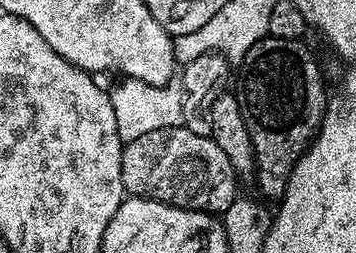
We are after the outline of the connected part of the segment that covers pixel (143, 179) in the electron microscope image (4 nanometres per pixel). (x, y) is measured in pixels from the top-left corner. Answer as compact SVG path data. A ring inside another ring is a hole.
M184 127L147 131L147 135L139 135L139 139L124 142L121 150L121 170L126 194L149 197L153 201L162 201L180 209L221 215L239 196L239 175L231 167L231 159L227 159L227 154L219 147L219 143L215 143L212 136L195 135L195 131Z

